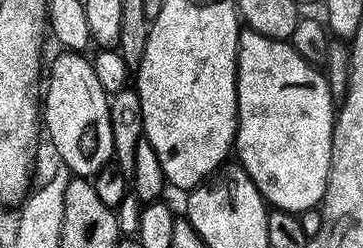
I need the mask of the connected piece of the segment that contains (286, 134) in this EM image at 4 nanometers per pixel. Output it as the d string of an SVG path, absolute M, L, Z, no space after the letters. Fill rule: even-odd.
M244 31L240 34L236 86L240 124L236 126L234 149L238 157L240 153L239 164L244 172L272 209L297 215L308 215L311 209L319 210L324 204L332 174L332 132L336 130L338 116L338 105L333 100L325 74L317 66L306 63L306 59L302 59L291 44Z

